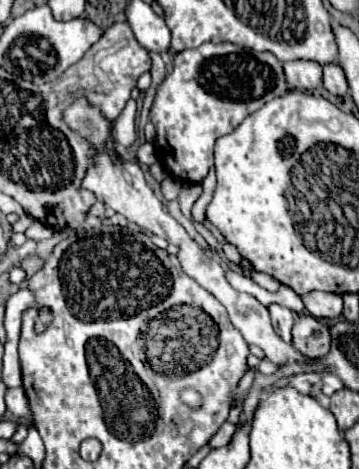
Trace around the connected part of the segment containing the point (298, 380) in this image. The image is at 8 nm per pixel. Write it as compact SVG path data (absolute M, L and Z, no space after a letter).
M308 372L308 374L294 374L288 378L288 386L296 388L298 392L302 394L308 394L308 396L318 396L320 394L320 388L322 388L322 380L320 380L320 374L316 372Z

